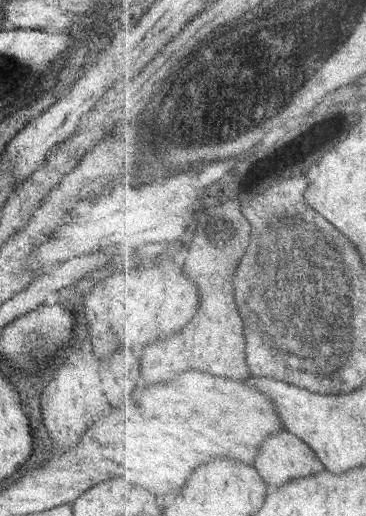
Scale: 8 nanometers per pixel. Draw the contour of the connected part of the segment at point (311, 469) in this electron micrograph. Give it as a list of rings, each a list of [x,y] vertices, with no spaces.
[[[287,430],[265,441],[256,466],[262,470],[272,490],[294,478],[316,475],[327,469],[310,444]]]

